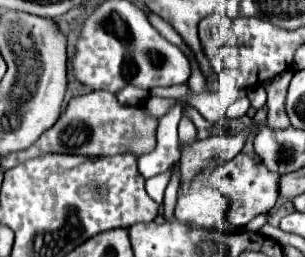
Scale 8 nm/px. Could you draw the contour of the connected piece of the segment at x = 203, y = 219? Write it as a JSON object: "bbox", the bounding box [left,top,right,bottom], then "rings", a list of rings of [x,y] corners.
{"bbox":[174,178,230,228],"rings":[[[196,178],[188,192],[178,198],[174,218],[204,228],[228,228],[226,212],[230,208],[228,196],[222,196],[216,188],[202,186],[200,178]]]}

